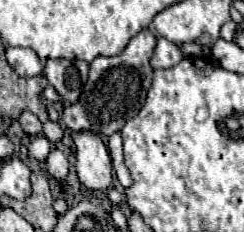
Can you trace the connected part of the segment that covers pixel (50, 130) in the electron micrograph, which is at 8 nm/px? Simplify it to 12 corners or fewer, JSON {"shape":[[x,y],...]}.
{"shape":[[47,120],[43,134],[49,142],[61,140],[63,130],[57,122]]}

